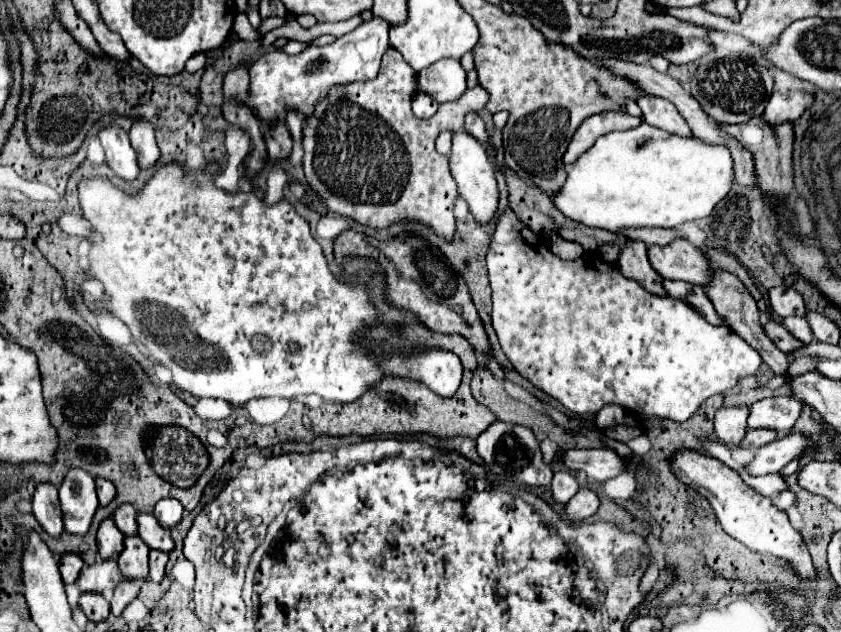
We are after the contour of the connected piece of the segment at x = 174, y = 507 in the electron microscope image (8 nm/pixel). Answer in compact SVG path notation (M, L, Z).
M165 498L165 500L159 500L157 506L155 506L155 518L159 520L159 524L163 528L173 528L181 522L181 516L183 516L183 506L179 504L179 500L173 500L173 498Z

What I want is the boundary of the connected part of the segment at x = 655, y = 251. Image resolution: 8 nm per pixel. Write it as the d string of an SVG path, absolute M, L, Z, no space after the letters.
M675 240L667 246L649 246L651 266L669 280L685 280L691 284L707 284L709 260L707 256L687 240Z

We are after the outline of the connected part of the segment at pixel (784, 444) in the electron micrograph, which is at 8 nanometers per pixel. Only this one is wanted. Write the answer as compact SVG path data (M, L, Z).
M789 434L783 438L773 440L759 448L757 456L745 466L751 476L763 476L771 472L779 472L787 462L801 456L809 448L811 440L801 434Z

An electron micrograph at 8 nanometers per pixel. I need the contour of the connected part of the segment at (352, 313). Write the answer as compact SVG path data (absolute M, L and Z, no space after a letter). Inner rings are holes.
M175 162L166 164L165 168L161 168L145 184L143 192L133 198L129 198L121 190L113 188L113 184L107 178L93 178L93 180L79 182L79 200L81 200L83 216L85 216L85 220L91 222L95 232L103 234L101 242L91 244L91 264L93 264L93 266L89 266L89 270L93 272L91 276L101 280L105 290L109 292L109 296L111 296L109 312L113 316L117 316L119 320L123 320L135 338L139 338L147 344L149 354L157 364L171 368L173 382L183 392L187 392L195 398L205 398L205 396L223 398L233 406L241 406L251 398L279 396L279 398L291 400L295 396L305 396L305 394L317 394L329 402L353 402L363 392L367 392L367 388L371 388L381 378L381 374L393 374L393 376L397 374L397 376L409 376L409 378L421 380L423 384L427 384L427 388L431 388L435 394L439 394L443 398L451 398L457 392L457 388L461 384L463 368L461 368L459 358L453 352L419 350L417 354L411 354L409 358L401 358L399 354L377 358L375 354L353 344L353 340L357 338L355 334L363 330L363 324L375 322L375 310L369 304L369 298L361 286L347 286L345 282L339 282L331 274L331 270L327 268L327 260L323 256L321 246L315 242L315 238L309 232L309 224L289 206L287 200L279 200L273 206L265 206L263 200L259 200L255 196L255 192L225 194L221 188L217 188L215 186L215 176L217 176L215 168L205 168L203 176L205 176L205 180L201 184L189 186L187 172L179 164L175 164Z

